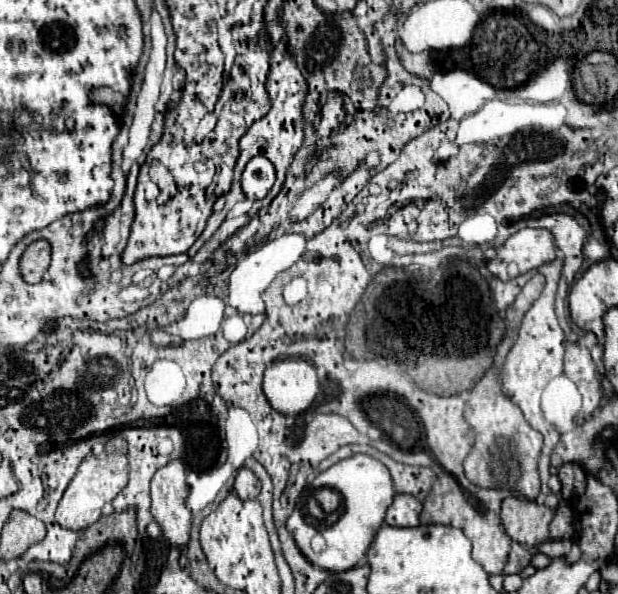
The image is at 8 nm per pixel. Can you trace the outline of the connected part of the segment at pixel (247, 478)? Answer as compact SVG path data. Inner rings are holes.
M240 468L234 482L234 492L240 496L240 500L250 500L260 494L260 480L254 476L252 470Z

